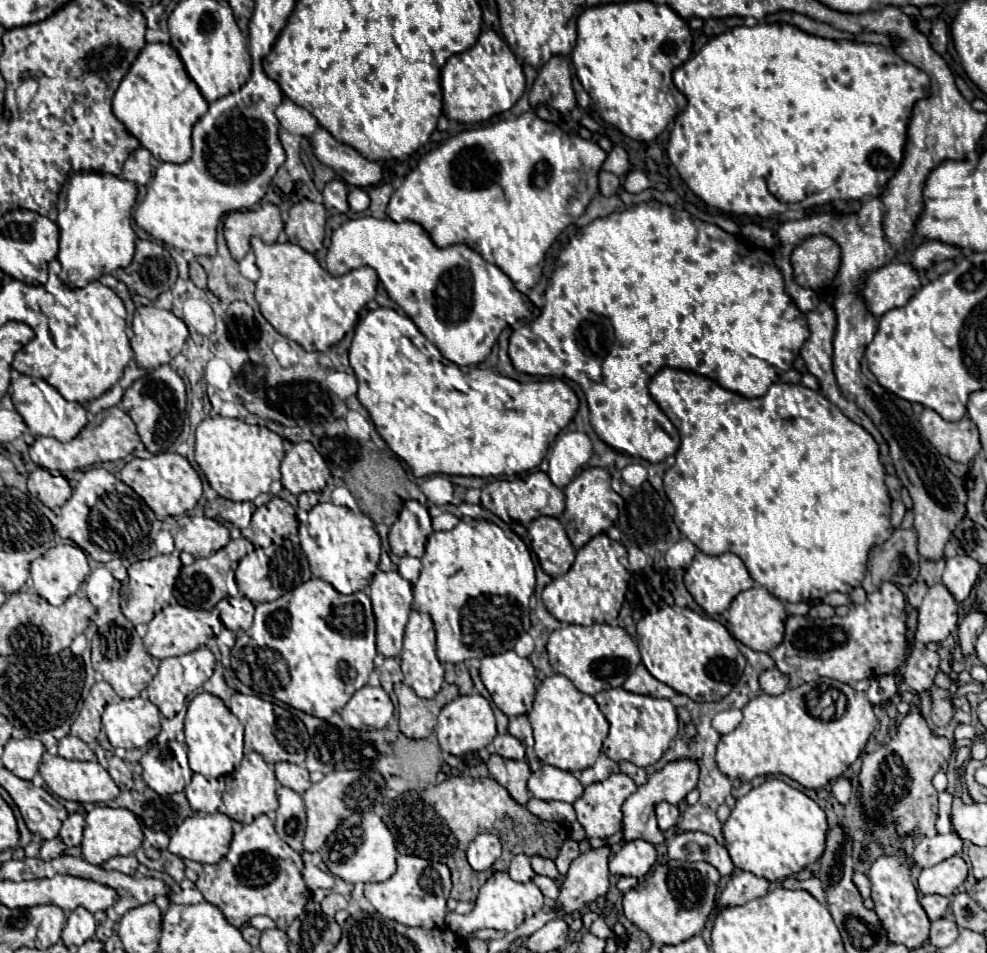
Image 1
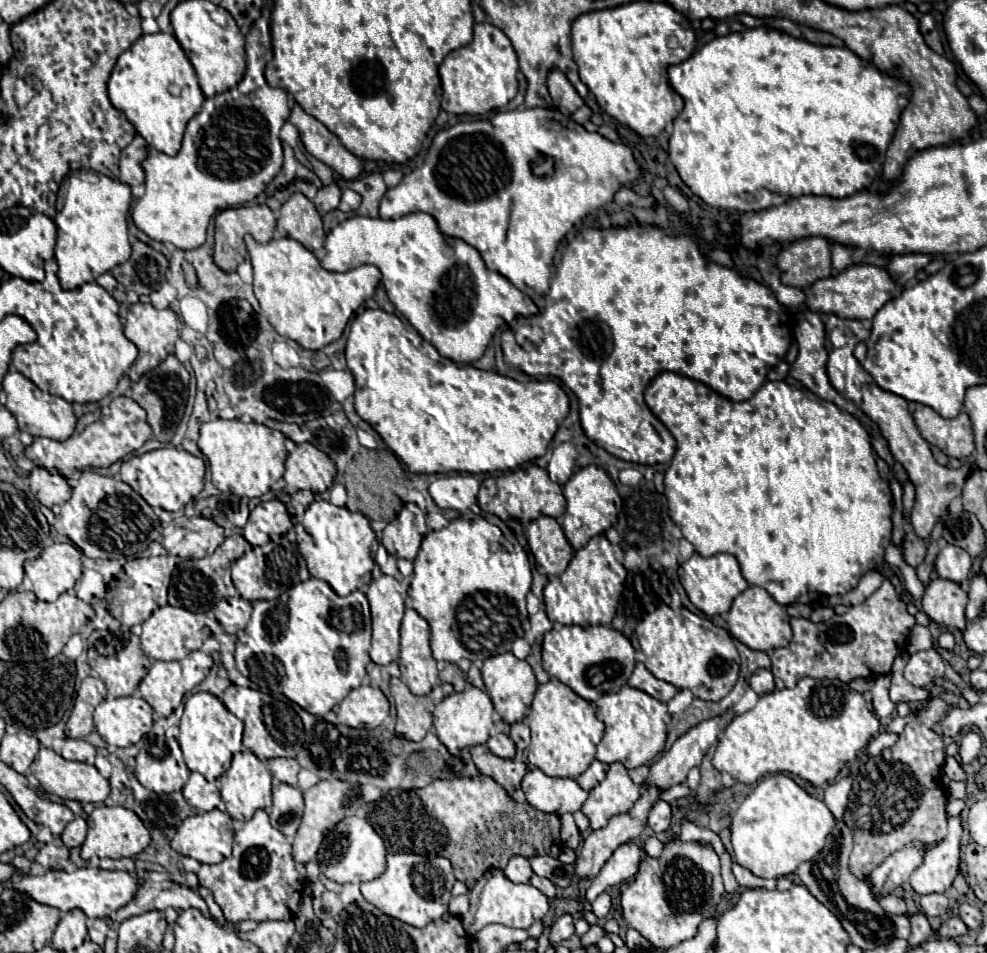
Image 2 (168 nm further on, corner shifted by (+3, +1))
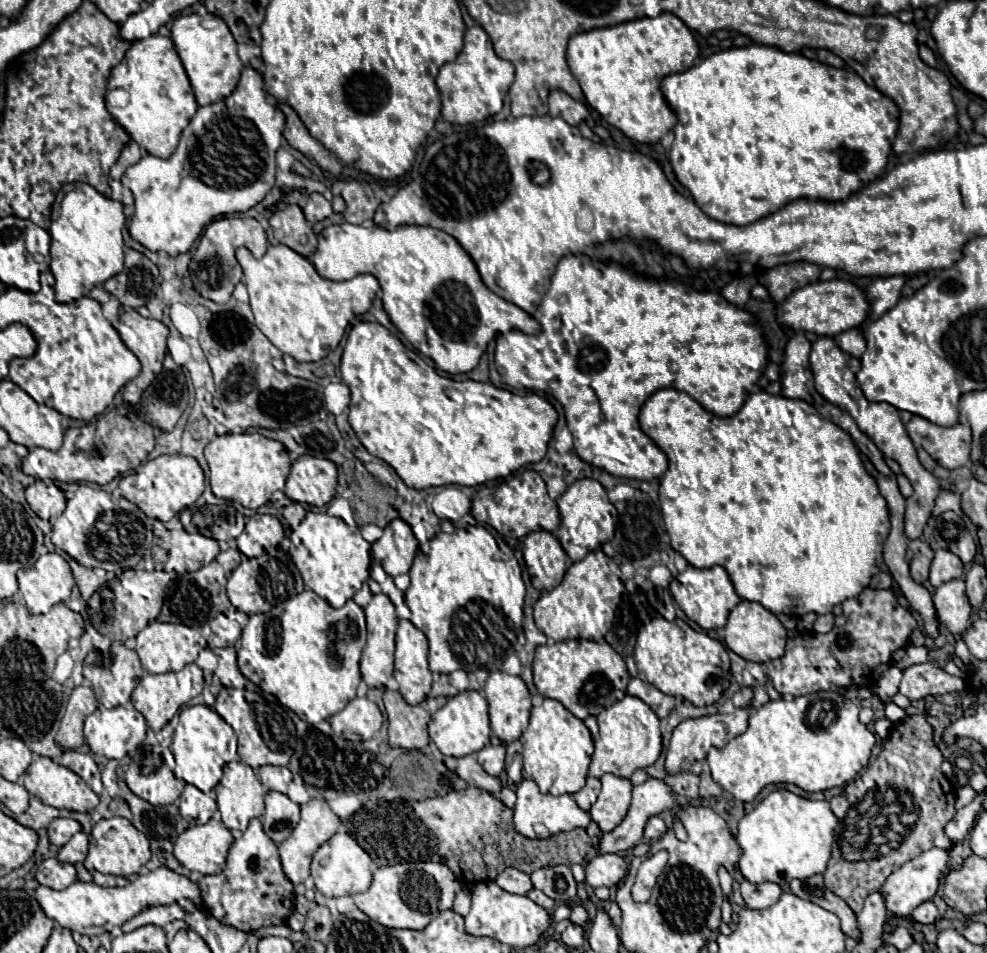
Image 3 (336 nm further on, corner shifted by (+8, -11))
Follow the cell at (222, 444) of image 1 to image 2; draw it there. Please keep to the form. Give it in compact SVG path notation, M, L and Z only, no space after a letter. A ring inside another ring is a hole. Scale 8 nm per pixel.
M211 420L201 424L201 434L197 446L209 460L213 486L221 492L231 492L237 496L257 498L269 492L271 484L279 480L285 472L283 464L287 458L285 436L279 430L271 430L263 424L241 422L241 420Z

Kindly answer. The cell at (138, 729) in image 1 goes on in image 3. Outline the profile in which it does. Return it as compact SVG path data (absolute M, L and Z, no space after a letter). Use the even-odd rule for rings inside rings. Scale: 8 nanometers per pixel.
M100 706L84 720L84 736L94 754L120 760L146 738L146 720L132 706Z

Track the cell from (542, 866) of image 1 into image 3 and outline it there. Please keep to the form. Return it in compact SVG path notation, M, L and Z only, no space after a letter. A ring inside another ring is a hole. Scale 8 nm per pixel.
M548 866L532 874L532 884L556 902L570 902L576 896L576 882L568 866Z

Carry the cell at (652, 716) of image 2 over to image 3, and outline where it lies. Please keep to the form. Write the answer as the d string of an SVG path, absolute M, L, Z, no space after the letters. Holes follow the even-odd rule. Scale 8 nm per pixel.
M626 694L624 700L612 704L610 708L602 710L596 716L599 736L594 741L594 753L590 764L590 776L602 778L604 774L616 774L622 778L630 778L636 770L648 768L654 764L662 750L662 734L660 734L660 720L652 712L648 704L640 698Z

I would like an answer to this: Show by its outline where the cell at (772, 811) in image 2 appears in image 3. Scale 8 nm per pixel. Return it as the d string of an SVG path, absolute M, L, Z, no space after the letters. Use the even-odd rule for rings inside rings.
M774 790L750 814L746 814L738 824L736 840L744 850L744 854L738 862L738 868L744 874L744 878L752 884L776 882L776 884L784 886L794 878L806 880L814 874L822 874L826 870L826 862L830 858L836 824L838 824L838 818L832 814L828 802L808 800L790 790Z

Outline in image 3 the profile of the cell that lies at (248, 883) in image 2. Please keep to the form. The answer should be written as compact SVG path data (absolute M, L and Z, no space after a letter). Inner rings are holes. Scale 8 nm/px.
M258 818L250 820L246 832L234 840L224 872L204 876L198 886L202 890L204 908L222 924L234 926L242 932L254 932L262 926L284 924L294 908L294 886L284 876L278 848L264 834Z

